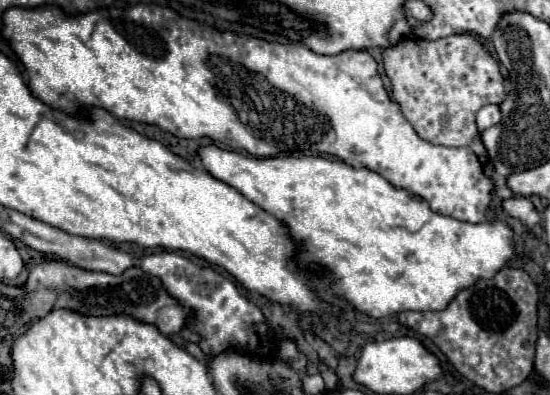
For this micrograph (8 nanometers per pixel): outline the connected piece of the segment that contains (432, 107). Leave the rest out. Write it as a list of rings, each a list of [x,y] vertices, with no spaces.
[[[468,33],[450,35],[436,41],[426,41],[418,37],[404,39],[398,45],[384,49],[384,69],[392,81],[392,97],[396,103],[400,103],[404,117],[412,123],[416,133],[432,145],[444,147],[470,145],[472,139],[478,135],[474,121],[476,111],[488,103],[502,103],[506,97],[498,63],[488,53],[484,43]]]

